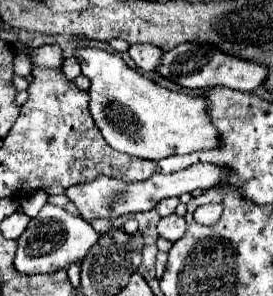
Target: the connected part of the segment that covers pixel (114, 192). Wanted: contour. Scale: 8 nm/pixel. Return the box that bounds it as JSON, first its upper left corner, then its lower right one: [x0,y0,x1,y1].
[65,164,225,222]

